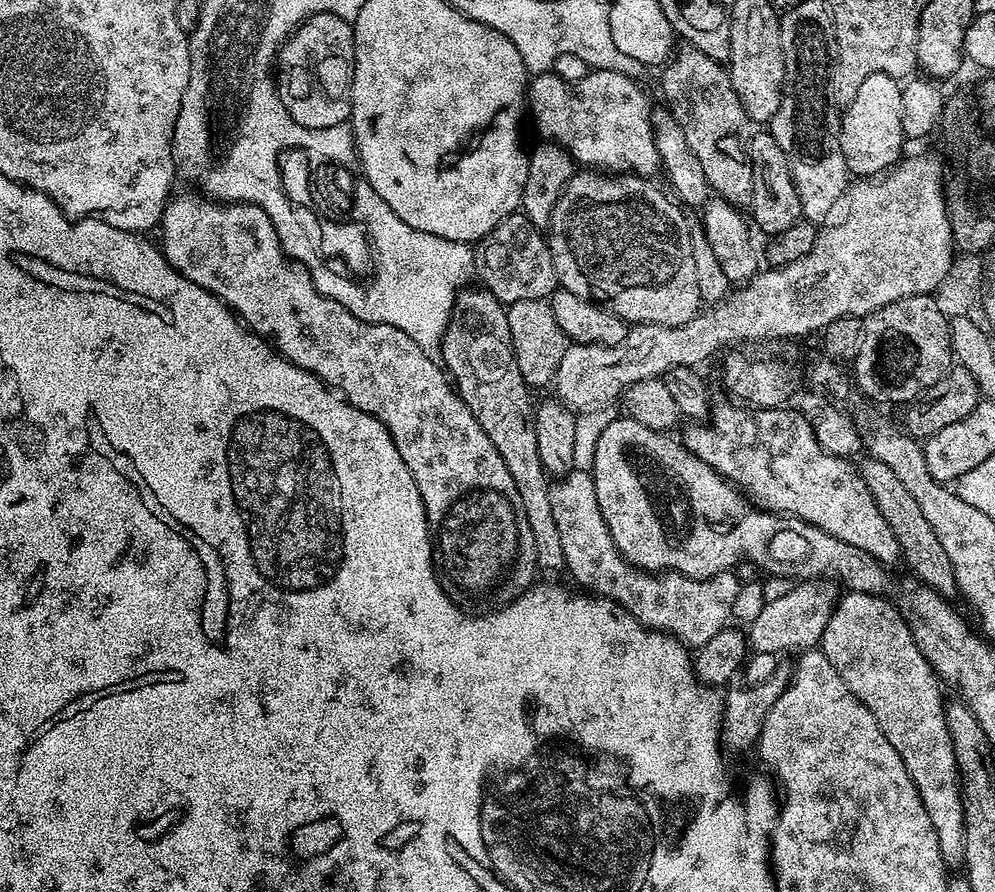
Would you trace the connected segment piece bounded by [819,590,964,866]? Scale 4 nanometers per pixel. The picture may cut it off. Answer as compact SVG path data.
M845 591L837 599L836 608L826 622L826 630L819 647L830 666L838 670L842 682L846 682L850 694L854 694L854 698L858 698L858 702L862 702L862 706L866 706L866 710L874 714L874 722L878 722L882 734L886 734L886 742L890 742L890 746L898 750L906 766L906 774L910 774L926 806L926 814L930 814L930 822L934 822L945 865L959 865L964 858L964 800L960 797L960 771L944 717L946 700L940 697L942 684L926 658L922 658L899 607L890 601L891 599L883 596Z

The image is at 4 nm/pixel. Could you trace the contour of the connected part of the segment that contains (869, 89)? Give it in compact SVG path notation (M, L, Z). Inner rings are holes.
M870 74L866 82L862 82L858 94L843 109L844 117L840 120L840 145L842 154L846 158L846 166L849 173L856 178L876 178L888 171L901 159L903 150L906 147L904 131L902 130L902 84L892 76L886 74Z

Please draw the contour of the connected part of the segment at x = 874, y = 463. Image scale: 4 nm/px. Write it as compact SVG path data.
M864 458L864 461L858 464L858 471L862 482L866 482L882 518L886 518L890 530L894 530L894 538L898 538L903 563L908 563L914 572L912 574L928 588L946 597L955 597L958 589L954 578L954 568L950 566L950 557L946 555L942 542L938 542L938 537L934 535L930 522L926 522L926 517L923 516L918 502L914 502L910 490L902 486L901 480L894 475L894 470L890 470L890 466L886 466L886 462Z

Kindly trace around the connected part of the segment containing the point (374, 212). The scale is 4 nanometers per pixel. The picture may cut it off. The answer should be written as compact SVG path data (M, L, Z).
M367 183L360 186L357 198L362 210L359 223L375 258L376 277L367 288L356 281L359 279L348 274L339 276L332 268L313 269L314 286L326 294L326 298L342 302L342 306L346 306L354 318L362 318L362 322L398 326L402 334L410 334L410 338L418 342L422 354L439 361L440 343L456 301L456 293L474 276L473 249L462 242L438 238L434 234L414 230L414 226L406 226L406 222L402 222L402 218L398 218L398 214L394 214L382 198L378 198L374 186Z

